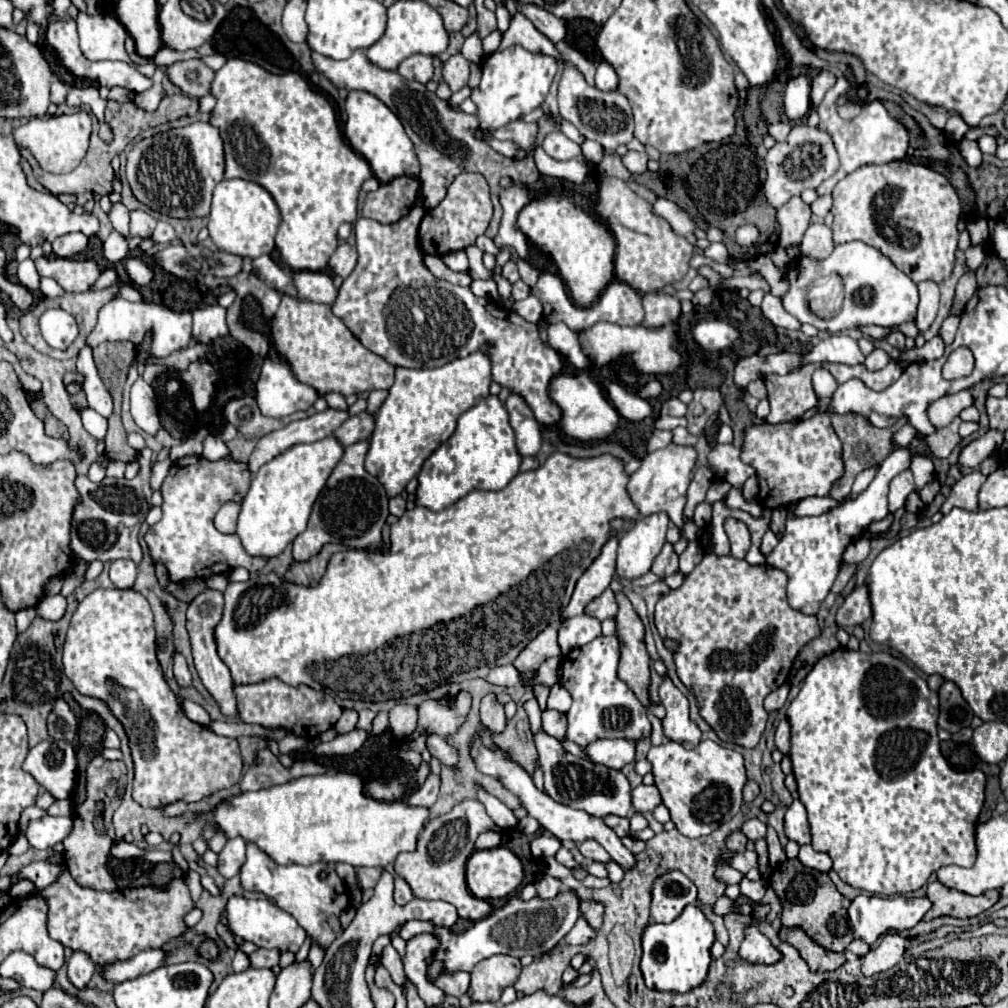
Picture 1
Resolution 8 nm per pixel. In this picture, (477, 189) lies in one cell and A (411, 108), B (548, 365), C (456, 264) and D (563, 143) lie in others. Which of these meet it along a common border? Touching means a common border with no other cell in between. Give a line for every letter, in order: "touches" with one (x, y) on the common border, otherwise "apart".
A: touches (488, 188)
B: touches (418, 234)
C: touches (451, 250)
D: apart

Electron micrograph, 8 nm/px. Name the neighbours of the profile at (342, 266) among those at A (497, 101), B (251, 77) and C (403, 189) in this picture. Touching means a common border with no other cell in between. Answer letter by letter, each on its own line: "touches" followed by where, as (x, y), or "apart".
A: apart
B: touches (331, 255)
C: apart

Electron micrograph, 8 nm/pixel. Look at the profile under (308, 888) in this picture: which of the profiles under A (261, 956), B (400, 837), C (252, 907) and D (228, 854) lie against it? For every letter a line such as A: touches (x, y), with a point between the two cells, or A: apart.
A: apart
B: touches (286, 864)
C: touches (288, 913)
D: touches (244, 857)

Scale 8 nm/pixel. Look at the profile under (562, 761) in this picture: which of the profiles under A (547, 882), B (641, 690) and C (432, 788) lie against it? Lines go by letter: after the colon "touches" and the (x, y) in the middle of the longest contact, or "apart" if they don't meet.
A: apart
B: apart
C: apart

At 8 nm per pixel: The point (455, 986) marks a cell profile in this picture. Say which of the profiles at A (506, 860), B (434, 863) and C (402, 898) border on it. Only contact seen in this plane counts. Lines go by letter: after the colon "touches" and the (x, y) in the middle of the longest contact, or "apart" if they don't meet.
A: apart
B: apart
C: apart

